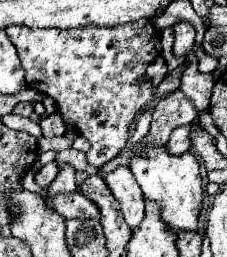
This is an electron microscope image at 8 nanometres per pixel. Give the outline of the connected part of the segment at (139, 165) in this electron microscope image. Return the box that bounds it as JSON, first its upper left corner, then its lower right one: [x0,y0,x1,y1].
[130,146,202,234]

